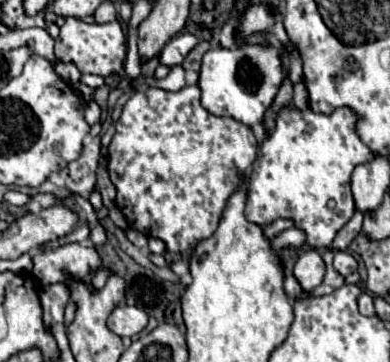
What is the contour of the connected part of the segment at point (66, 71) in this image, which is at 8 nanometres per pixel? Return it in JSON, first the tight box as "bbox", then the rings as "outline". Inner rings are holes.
{"bbox":[54,59,82,85],"outline":[[[60,59],[54,61],[54,71],[56,71],[66,83],[70,83],[70,85],[76,85],[76,83],[80,81],[80,75],[82,75],[82,73],[76,69],[74,63],[64,63],[64,61],[60,61]]]}

